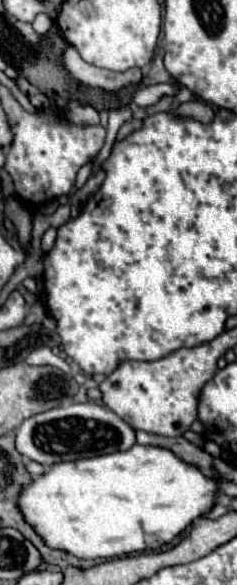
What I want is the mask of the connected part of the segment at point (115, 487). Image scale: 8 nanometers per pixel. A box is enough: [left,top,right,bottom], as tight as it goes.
[18,444,218,558]

